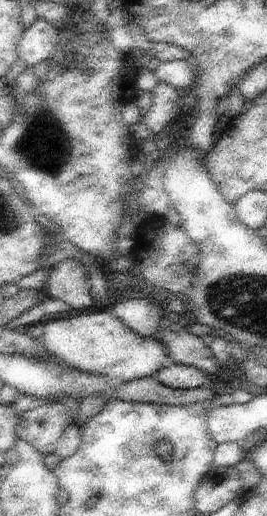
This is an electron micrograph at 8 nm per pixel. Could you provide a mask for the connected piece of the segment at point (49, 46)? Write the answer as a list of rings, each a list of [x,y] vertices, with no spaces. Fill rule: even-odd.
[[[36,16],[34,19],[35,22],[26,29],[18,44],[18,58],[21,58],[27,67],[50,59],[61,42],[60,30],[55,22]]]

